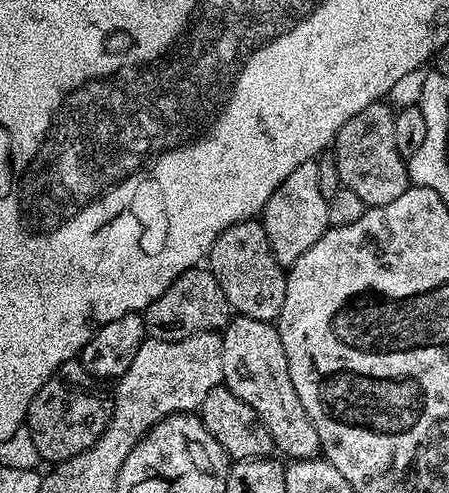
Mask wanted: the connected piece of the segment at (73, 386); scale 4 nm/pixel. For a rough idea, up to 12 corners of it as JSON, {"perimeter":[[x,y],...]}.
{"perimeter":[[74,360],[31,400],[27,425],[49,464],[91,448],[110,391]]}

